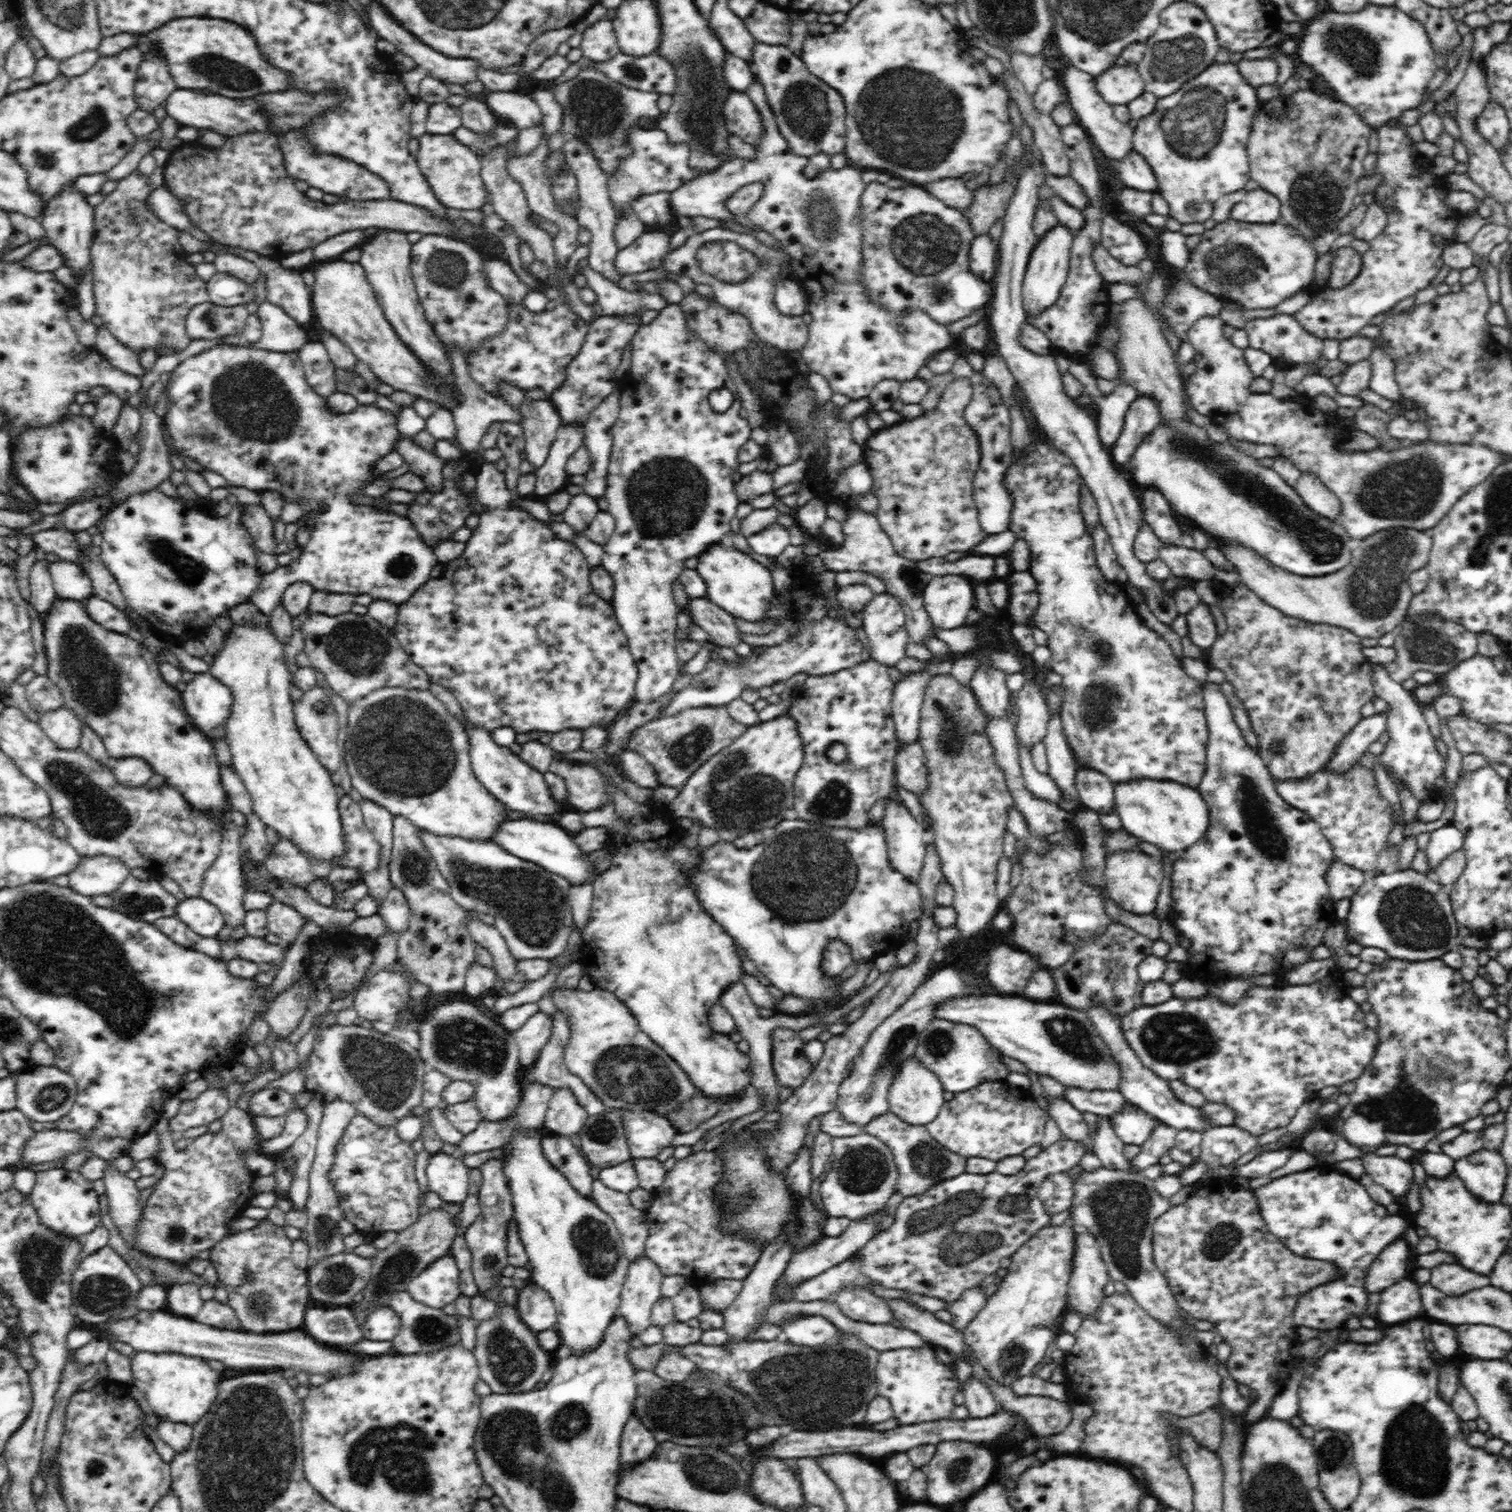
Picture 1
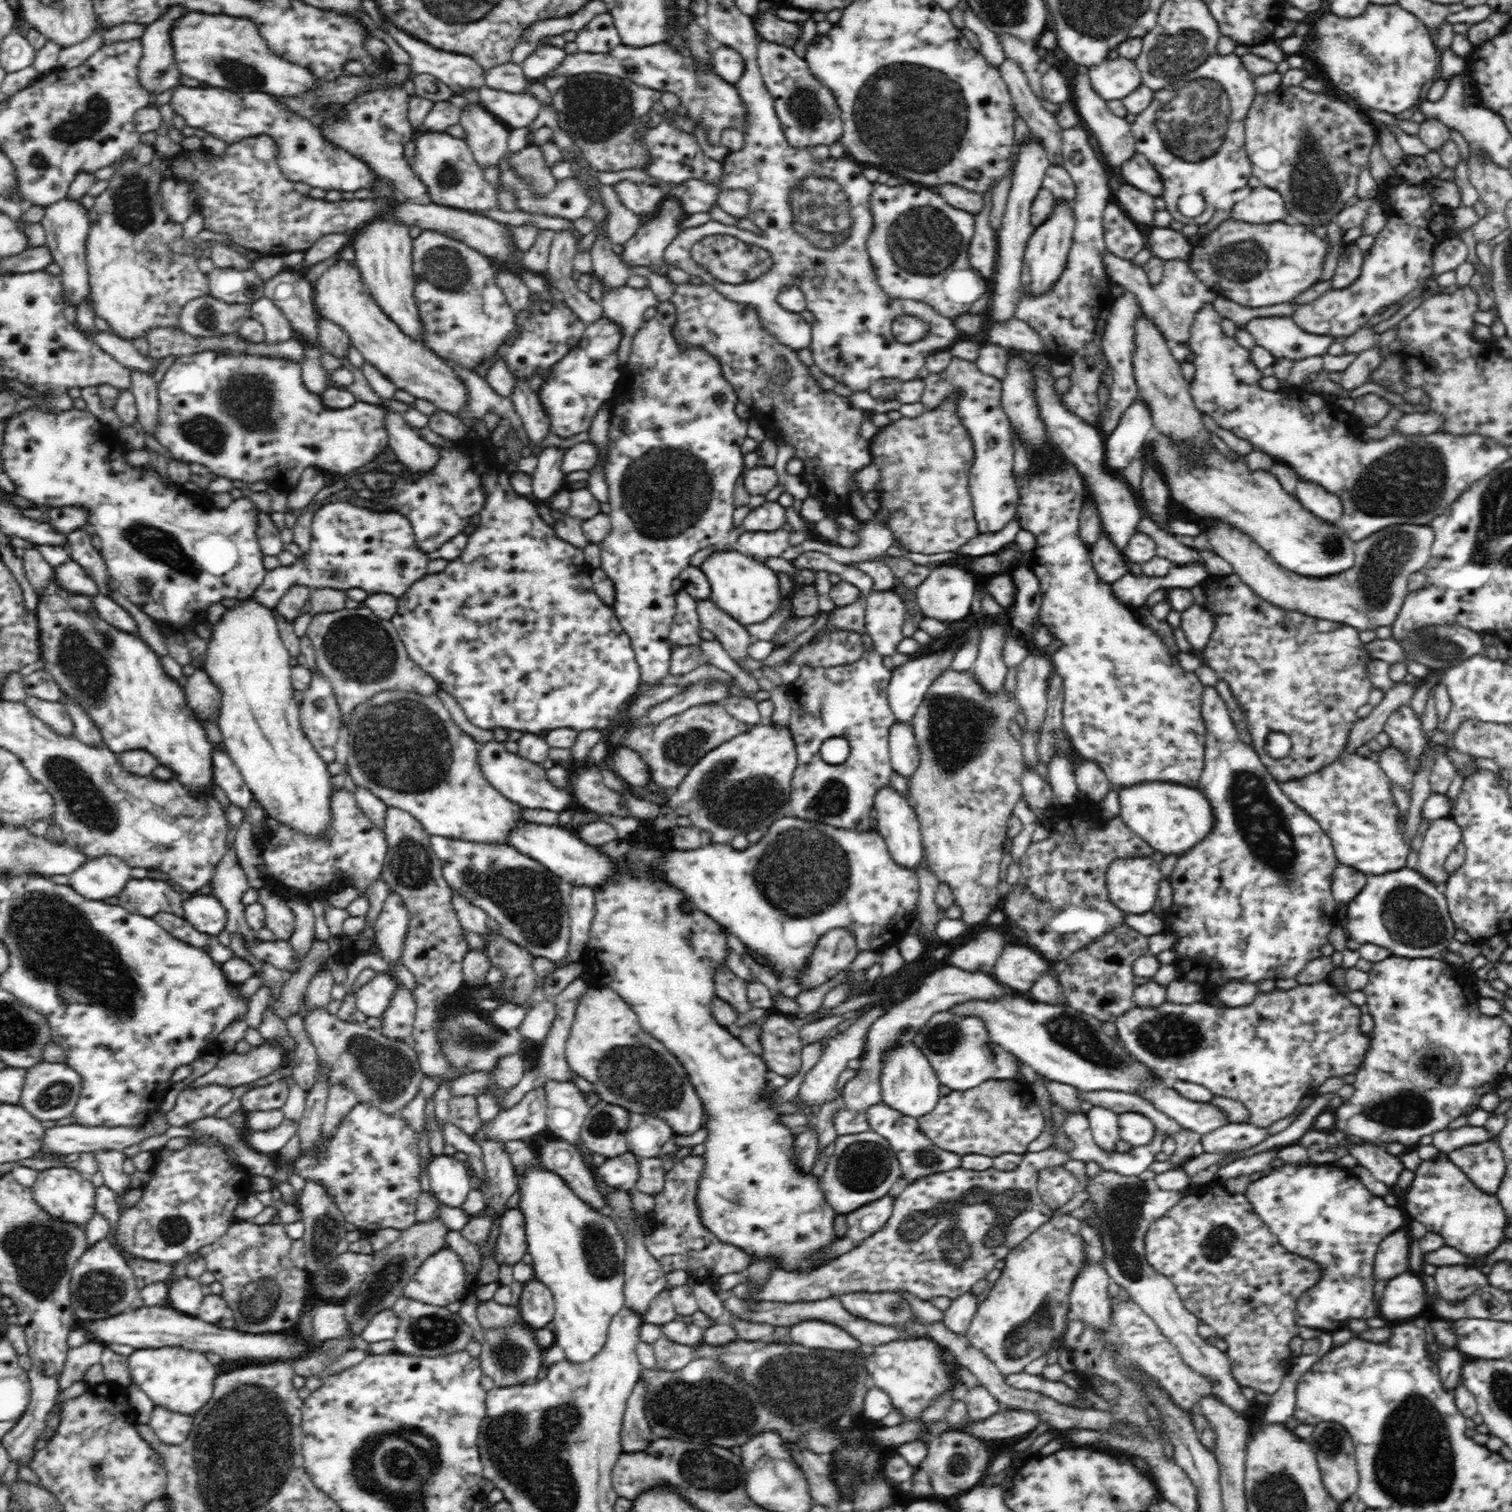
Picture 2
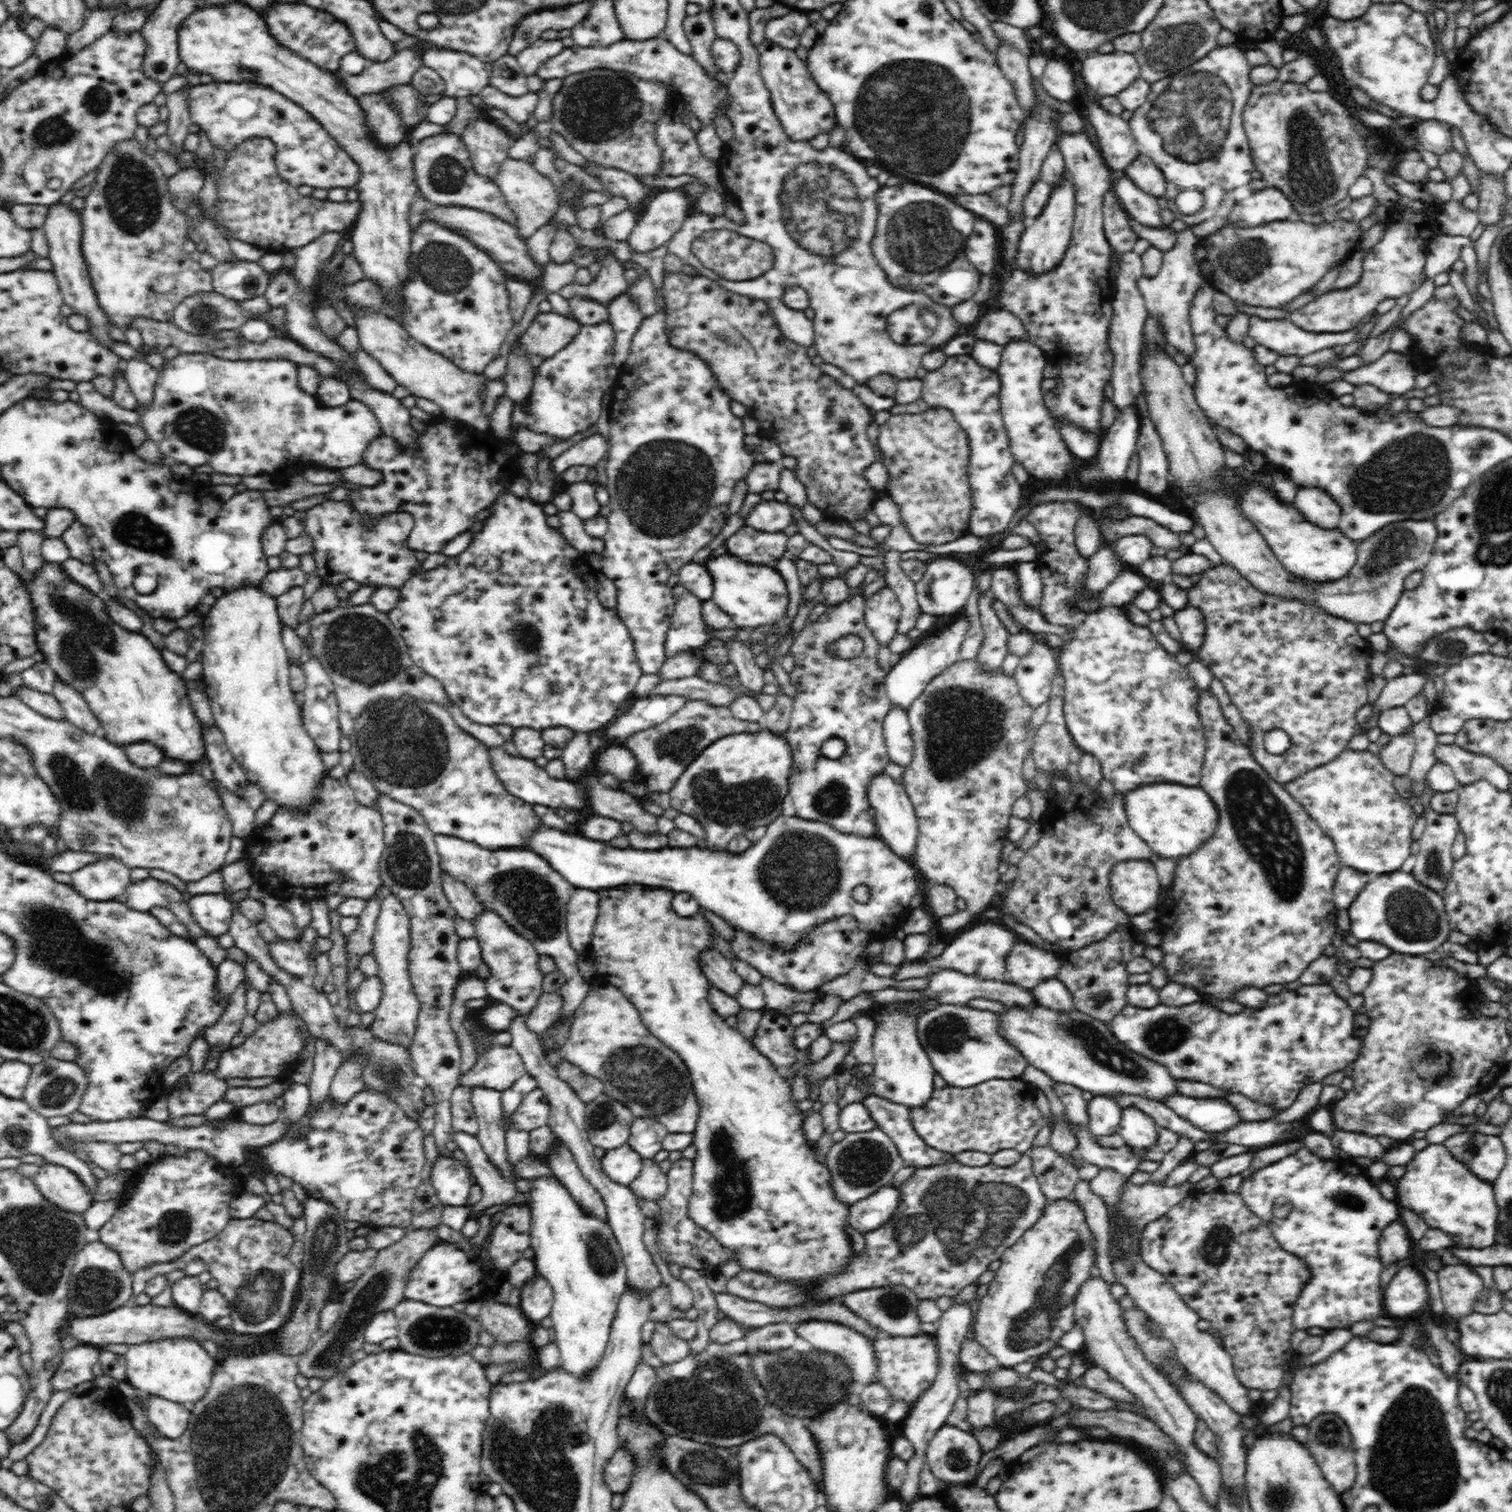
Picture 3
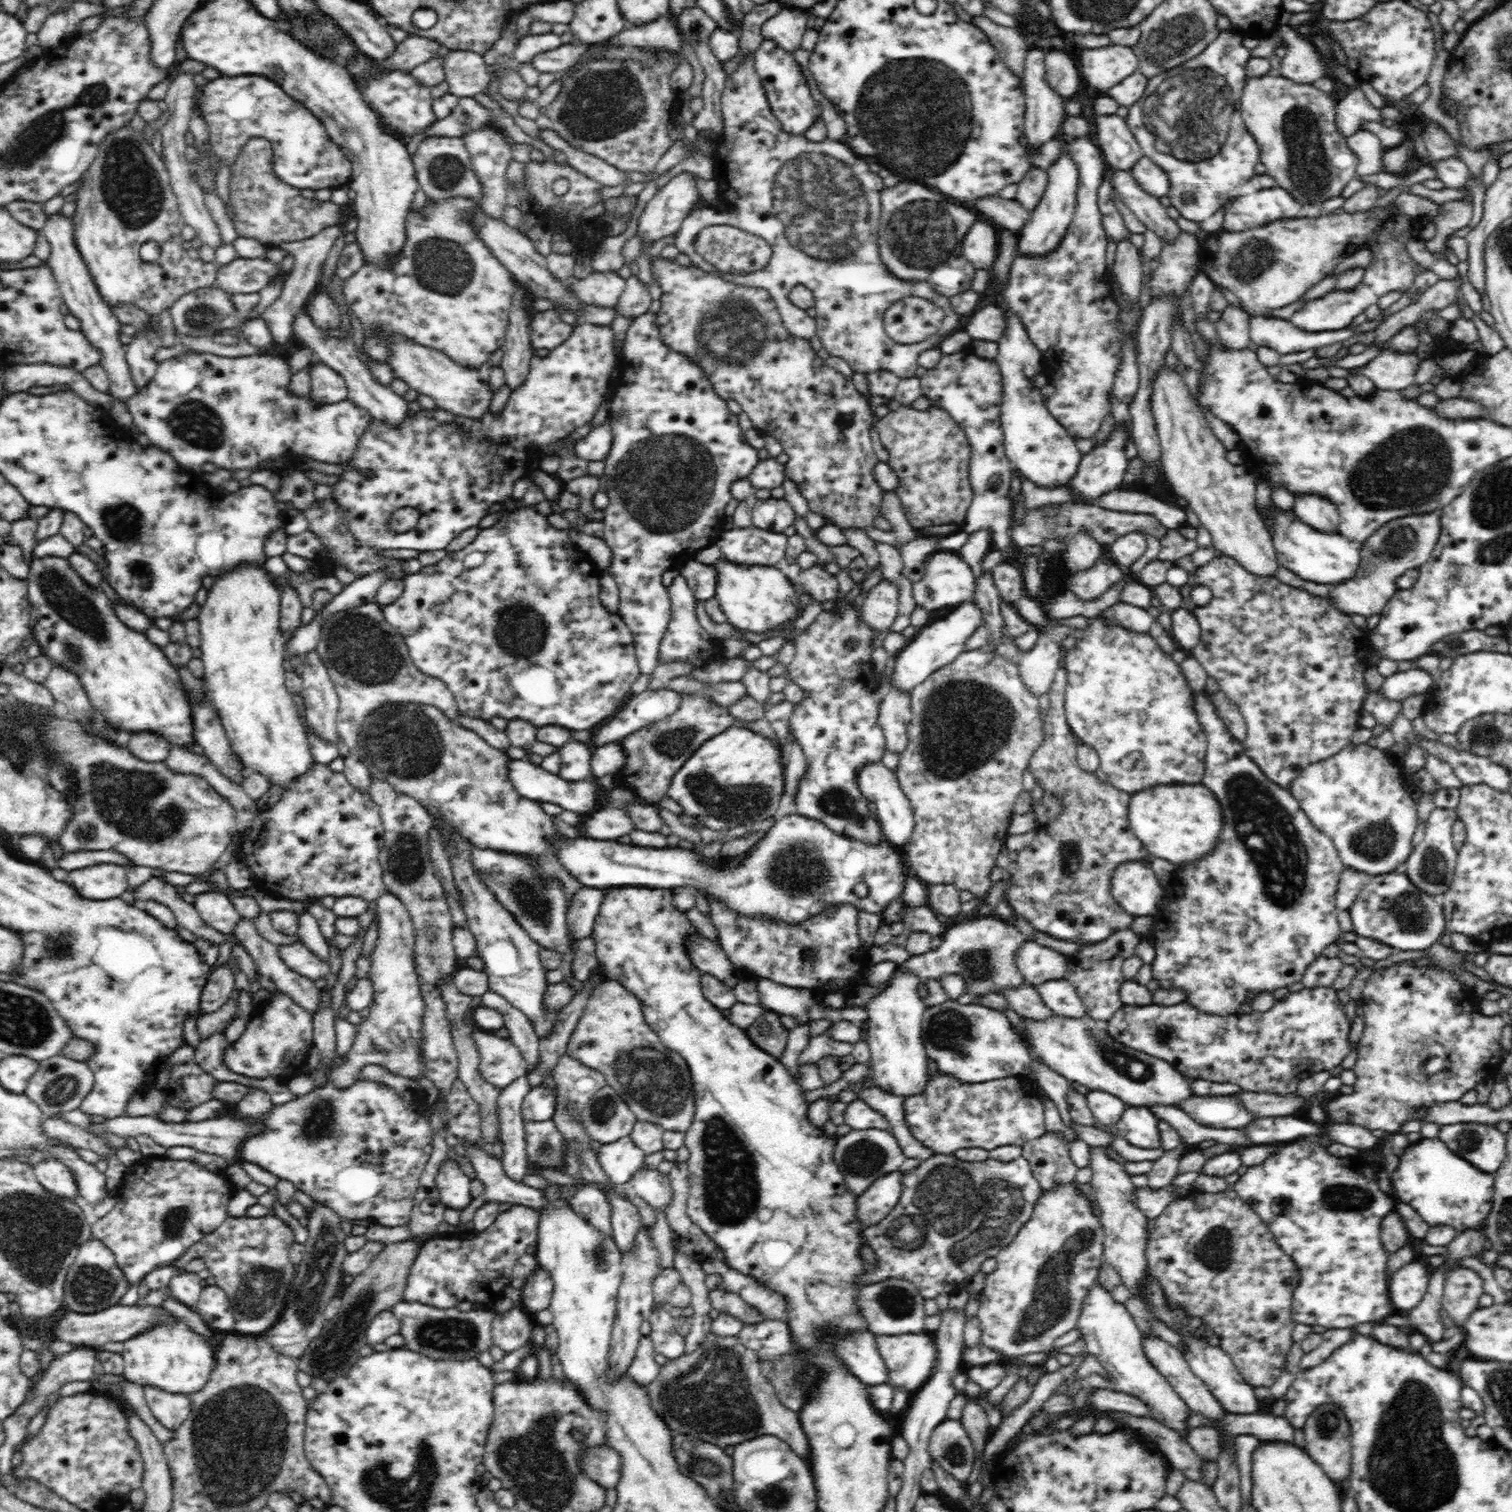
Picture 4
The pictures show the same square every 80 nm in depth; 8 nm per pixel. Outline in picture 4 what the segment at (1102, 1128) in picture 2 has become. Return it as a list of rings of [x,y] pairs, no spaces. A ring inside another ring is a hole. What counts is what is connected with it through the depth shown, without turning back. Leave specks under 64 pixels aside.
[[[1088,1090],[1086,1102],[1097,1126],[1115,1126],[1127,1104],[1117,1096],[1103,1090]]]

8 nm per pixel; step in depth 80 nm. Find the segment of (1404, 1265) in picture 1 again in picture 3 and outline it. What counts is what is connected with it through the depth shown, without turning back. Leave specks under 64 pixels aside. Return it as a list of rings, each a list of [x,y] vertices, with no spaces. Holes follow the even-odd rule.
[[[1400,1220],[1392,1222],[1382,1231],[1379,1241],[1382,1266],[1396,1264],[1396,1262],[1410,1257],[1412,1239],[1408,1229]]]

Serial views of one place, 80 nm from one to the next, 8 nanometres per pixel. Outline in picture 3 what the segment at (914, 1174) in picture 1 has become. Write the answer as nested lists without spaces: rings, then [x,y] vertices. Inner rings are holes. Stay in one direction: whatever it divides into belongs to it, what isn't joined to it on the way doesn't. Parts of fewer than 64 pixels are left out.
[[[875,1094],[866,1096],[863,1105],[870,1111],[877,1128],[885,1132],[896,1145],[904,1166],[922,1169],[936,1163],[952,1162],[954,1156],[928,1146],[918,1136],[910,1120],[910,1109],[880,1098]]]

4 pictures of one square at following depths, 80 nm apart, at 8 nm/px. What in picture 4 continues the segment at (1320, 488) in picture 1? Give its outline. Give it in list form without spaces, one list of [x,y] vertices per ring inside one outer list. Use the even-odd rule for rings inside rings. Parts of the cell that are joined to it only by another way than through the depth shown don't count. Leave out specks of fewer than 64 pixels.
[[[1316,494],[1295,496],[1293,506],[1294,517],[1312,525],[1323,533],[1336,533],[1340,523],[1340,515],[1336,505],[1328,498]]]

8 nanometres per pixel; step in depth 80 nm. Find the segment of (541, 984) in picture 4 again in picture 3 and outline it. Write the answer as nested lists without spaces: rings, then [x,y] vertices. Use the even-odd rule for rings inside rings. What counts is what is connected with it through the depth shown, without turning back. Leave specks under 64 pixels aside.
[[[478,900],[479,914],[475,915],[472,924],[475,936],[482,947],[482,958],[492,971],[490,978],[485,980],[486,992],[489,1000],[506,1003],[521,1014],[532,1013],[537,1000],[542,994],[541,982],[544,974],[538,966],[540,954],[532,942],[518,934],[509,923],[492,907],[485,906],[485,902]]]

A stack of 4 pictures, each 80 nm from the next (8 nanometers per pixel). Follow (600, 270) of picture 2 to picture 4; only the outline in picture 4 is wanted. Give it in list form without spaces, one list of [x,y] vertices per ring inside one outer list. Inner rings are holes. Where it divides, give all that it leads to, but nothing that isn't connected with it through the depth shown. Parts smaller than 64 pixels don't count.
[[[617,271],[591,274],[583,281],[571,280],[568,289],[589,305],[615,307],[626,288],[626,280]]]

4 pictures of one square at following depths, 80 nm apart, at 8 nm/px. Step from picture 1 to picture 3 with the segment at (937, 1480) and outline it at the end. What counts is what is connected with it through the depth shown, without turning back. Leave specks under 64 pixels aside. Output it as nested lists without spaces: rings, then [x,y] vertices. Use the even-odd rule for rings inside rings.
[[[946,1424],[938,1429],[938,1432],[934,1434],[934,1438],[930,1439],[926,1459],[928,1469],[942,1483],[940,1491],[945,1491],[944,1485],[973,1485],[975,1479],[979,1476],[978,1464],[980,1464],[982,1455],[981,1446],[973,1434]]]

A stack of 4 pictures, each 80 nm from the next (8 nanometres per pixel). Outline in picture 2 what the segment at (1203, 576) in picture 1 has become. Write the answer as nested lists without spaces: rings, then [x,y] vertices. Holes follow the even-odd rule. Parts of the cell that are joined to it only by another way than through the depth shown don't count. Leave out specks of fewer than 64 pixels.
[[[1146,516],[1140,518],[1136,532],[1142,532],[1152,537],[1156,543],[1156,550],[1160,557],[1167,558],[1175,566],[1180,564],[1192,564],[1192,562],[1203,562],[1202,557],[1196,549],[1180,542],[1179,536],[1166,530],[1160,530],[1159,526],[1148,520]]]

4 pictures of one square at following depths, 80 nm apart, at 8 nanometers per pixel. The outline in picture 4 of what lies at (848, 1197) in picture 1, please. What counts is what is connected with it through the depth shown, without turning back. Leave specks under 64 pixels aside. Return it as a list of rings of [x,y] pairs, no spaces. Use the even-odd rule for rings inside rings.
[[[868,1128],[862,1130],[852,1129],[836,1142],[833,1150],[834,1164],[844,1176],[846,1191],[861,1198],[878,1178],[898,1171],[905,1160],[902,1149],[894,1135],[886,1129]]]

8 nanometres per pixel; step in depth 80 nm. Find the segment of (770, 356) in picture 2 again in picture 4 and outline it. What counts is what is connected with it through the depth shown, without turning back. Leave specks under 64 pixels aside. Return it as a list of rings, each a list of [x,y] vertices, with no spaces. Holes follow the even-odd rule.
[[[650,254],[650,258],[646,258],[646,270],[650,270],[650,278],[654,279],[654,286],[658,286],[658,310],[654,310],[654,322],[658,326],[658,336],[666,344],[667,349],[690,358],[694,364],[698,365],[698,368],[702,369],[702,372],[706,373],[711,388],[719,397],[725,401],[738,402],[742,411],[746,412],[753,422],[754,427],[758,430],[768,430],[770,436],[774,436],[780,442],[783,452],[789,456],[789,461],[785,464],[785,476],[791,480],[792,484],[798,485],[798,489],[808,501],[812,513],[821,514],[827,524],[837,526],[842,534],[866,534],[866,530],[874,530],[874,526],[878,526],[878,522],[882,522],[882,518],[884,518],[880,507],[882,498],[887,492],[878,486],[873,475],[875,464],[878,464],[879,460],[872,449],[870,429],[875,424],[877,417],[873,412],[874,408],[854,387],[850,374],[842,374],[842,370],[838,370],[838,366],[834,366],[834,362],[830,362],[830,354],[818,354],[818,346],[814,346],[814,342],[810,342],[810,338],[801,338],[800,335],[794,335],[785,328],[780,311],[777,309],[777,303],[773,301],[770,292],[765,288],[736,284],[724,279],[723,276],[706,272],[692,262],[678,262],[678,258],[662,258],[662,254]]]

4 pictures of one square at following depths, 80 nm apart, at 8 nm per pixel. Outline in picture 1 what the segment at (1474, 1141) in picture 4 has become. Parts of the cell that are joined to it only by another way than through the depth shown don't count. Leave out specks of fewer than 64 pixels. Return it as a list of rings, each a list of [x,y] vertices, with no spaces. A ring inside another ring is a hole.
[[[1478,1150],[1466,1158],[1454,1160],[1456,1175],[1478,1199],[1486,1203],[1502,1203],[1507,1169],[1500,1151]]]

